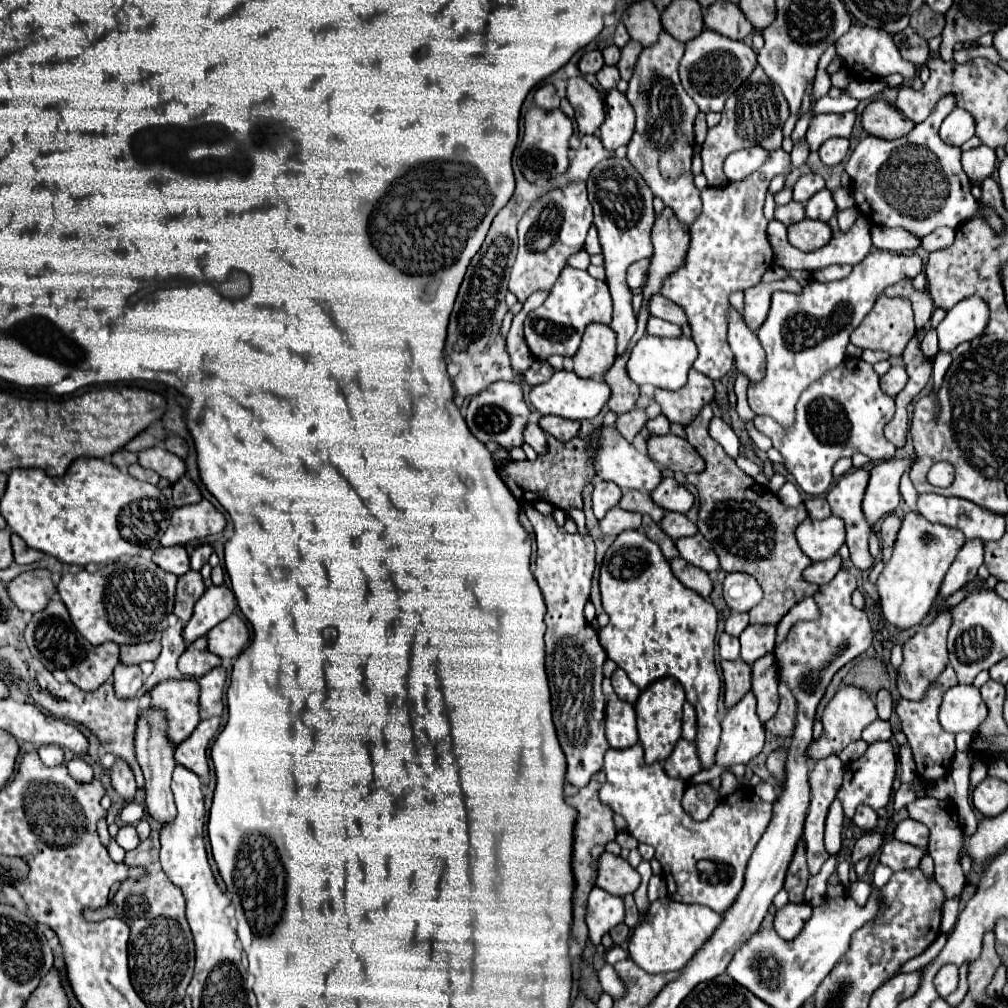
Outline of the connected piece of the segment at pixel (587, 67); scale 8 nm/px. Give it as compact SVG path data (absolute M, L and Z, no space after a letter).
M587 51L581 57L581 61L579 61L579 69L581 69L583 75L587 75L587 73L599 73L603 65L605 65L605 61L603 61L601 51Z

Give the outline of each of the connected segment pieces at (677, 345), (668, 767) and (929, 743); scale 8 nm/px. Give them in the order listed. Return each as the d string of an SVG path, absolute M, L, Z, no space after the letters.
M645 335L643 339L637 341L637 345L631 349L631 357L627 363L629 377L637 385L651 383L659 389L671 389L677 391L687 383L687 373L693 367L693 361L697 359L697 347L693 339L679 337L679 339L661 339L653 335Z
M679 739L671 757L663 763L665 771L669 777L677 777L677 779L691 779L693 775L697 775L703 767L701 767L701 759L697 755L697 745L693 741L685 741Z
M947 667L943 671L943 675L939 675L939 681L935 681L935 685L931 687L931 691L927 693L927 699L923 699L921 703L917 701L907 701L907 699L901 699L895 707L899 719L901 719L901 729L903 733L907 735L909 739L909 745L913 749L913 757L915 757L915 763L917 763L917 777L921 781L921 785L927 785L943 775L949 773L951 769L951 759L955 755L955 735L943 731L943 727L939 725L939 719L937 719L937 713L939 713L939 707L941 707L941 699L945 695L945 691L949 687L955 687L959 681L957 681L957 675L951 667Z

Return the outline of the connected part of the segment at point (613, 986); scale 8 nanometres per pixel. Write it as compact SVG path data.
M607 963L601 971L599 971L599 983L601 983L601 987L603 987L603 991L605 993L609 993L613 999L621 999L623 997L623 993L621 991L625 991L625 983L619 979L619 975L615 973L615 969Z

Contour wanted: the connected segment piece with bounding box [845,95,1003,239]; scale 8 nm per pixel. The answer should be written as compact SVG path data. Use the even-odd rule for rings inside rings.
M945 95L937 101L931 115L923 123L917 123L911 133L893 141L871 135L859 141L845 171L851 177L851 193L863 217L879 227L901 227L919 239L943 225L957 229L977 215L985 215L995 231L1003 231L1001 217L971 195L971 181L961 165L961 149L943 143L939 137L945 115L955 107L955 95Z

